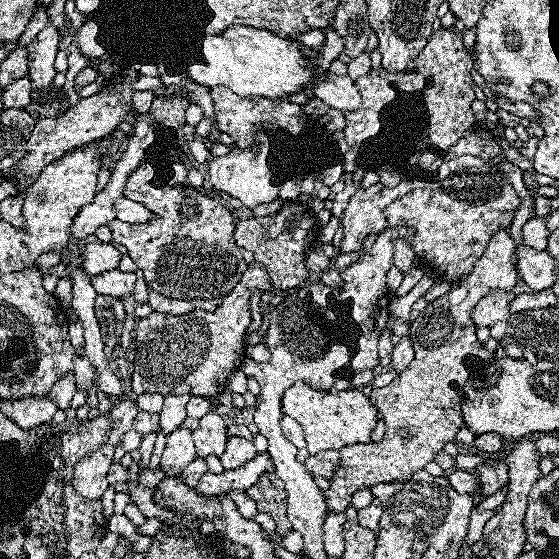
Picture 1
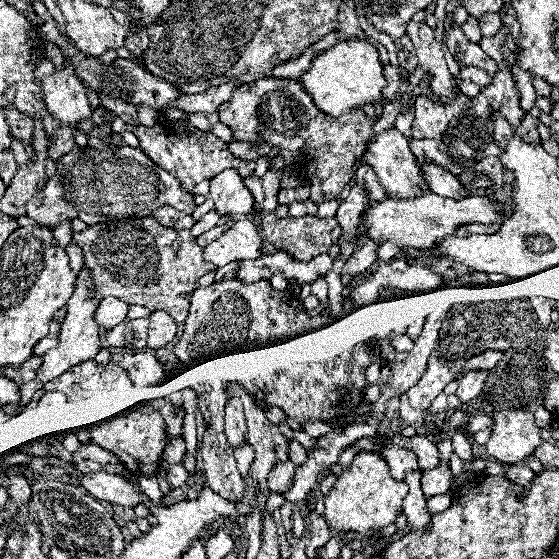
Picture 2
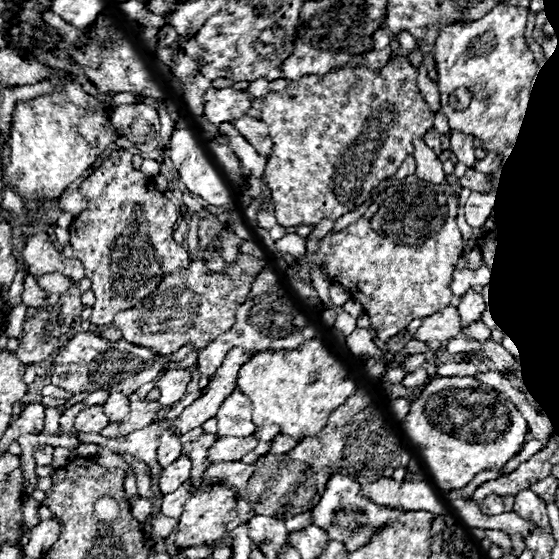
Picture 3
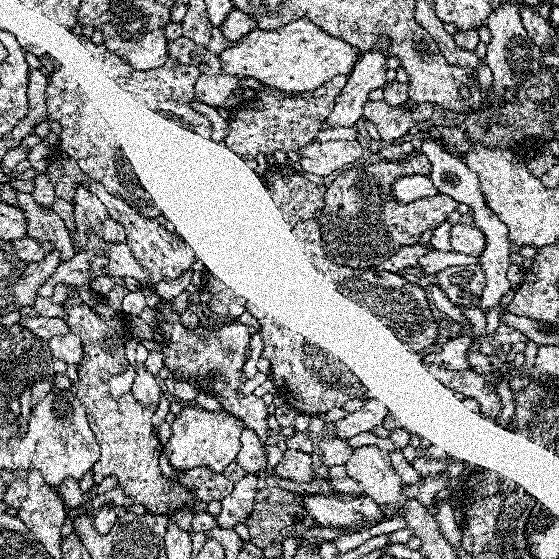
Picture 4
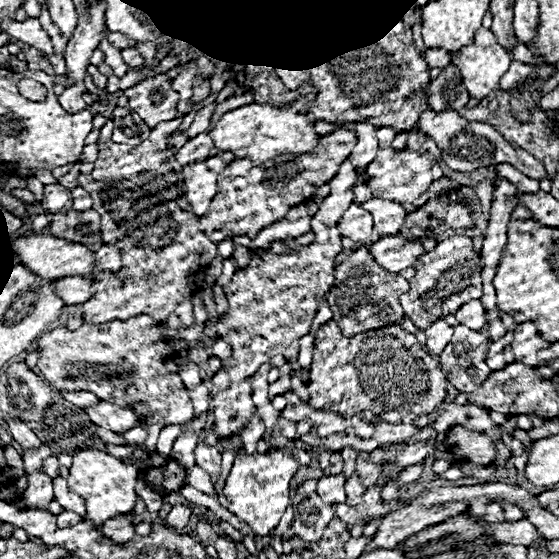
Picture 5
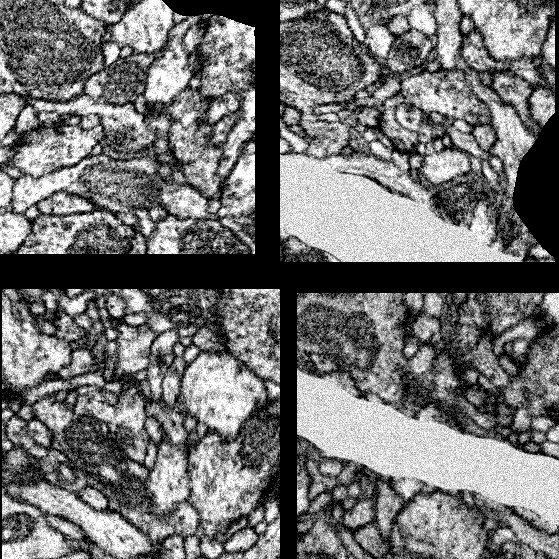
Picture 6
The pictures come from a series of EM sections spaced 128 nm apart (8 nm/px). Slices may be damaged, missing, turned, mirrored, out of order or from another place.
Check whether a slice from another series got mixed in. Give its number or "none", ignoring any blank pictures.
none

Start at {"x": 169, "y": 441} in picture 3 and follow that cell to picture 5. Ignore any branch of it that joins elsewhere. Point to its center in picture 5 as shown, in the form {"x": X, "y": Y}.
{"x": 416, "y": 451}

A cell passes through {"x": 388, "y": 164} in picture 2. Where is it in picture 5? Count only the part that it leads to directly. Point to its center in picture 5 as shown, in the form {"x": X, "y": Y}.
{"x": 198, "y": 183}

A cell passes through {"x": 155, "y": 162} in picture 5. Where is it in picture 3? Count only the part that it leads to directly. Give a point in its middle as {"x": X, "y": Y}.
{"x": 339, "y": 135}

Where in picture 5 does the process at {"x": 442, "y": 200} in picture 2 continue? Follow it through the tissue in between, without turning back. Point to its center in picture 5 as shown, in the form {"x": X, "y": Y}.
{"x": 56, "y": 259}

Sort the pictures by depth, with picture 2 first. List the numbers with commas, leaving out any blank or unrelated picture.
2, 6, 5, 4, 1, 3

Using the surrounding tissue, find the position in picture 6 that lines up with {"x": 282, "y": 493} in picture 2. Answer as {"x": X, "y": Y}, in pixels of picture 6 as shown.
{"x": 530, "y": 537}

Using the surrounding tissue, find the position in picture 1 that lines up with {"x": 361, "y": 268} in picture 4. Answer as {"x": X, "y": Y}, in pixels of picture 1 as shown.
{"x": 193, "y": 302}

